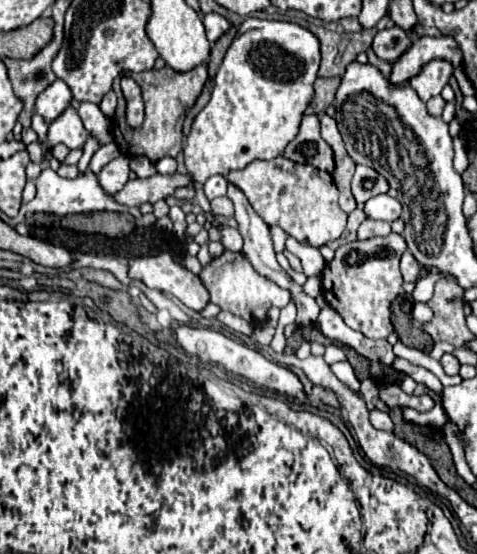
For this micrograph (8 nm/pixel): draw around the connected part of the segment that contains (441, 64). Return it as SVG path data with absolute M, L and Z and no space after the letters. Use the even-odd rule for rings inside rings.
M431 60L409 80L409 86L417 92L417 96L423 102L427 102L429 98L441 94L443 86L449 82L451 74L453 74L453 66L449 62Z

